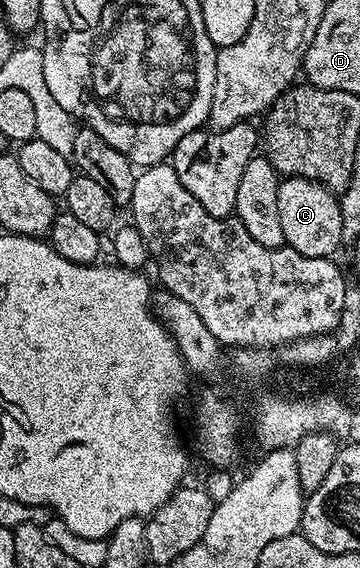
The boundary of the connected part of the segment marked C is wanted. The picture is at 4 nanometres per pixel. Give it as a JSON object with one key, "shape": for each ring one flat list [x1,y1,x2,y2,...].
{"shape":[[301,176,287,177,278,186,279,195,279,219,280,226,283,227,285,245,296,250,297,253,305,257,328,258,335,255,338,246,343,243,343,219,340,218,340,208,337,197,327,191,322,184,314,180,304,179]]}

